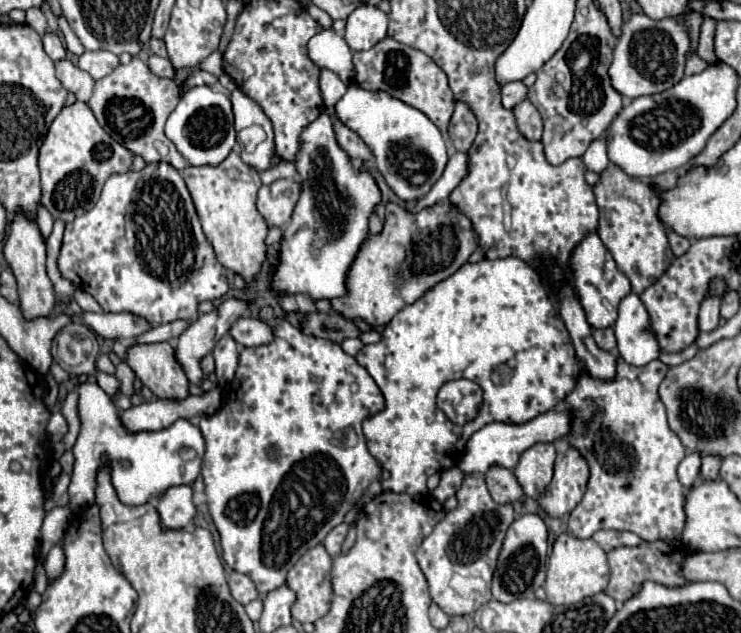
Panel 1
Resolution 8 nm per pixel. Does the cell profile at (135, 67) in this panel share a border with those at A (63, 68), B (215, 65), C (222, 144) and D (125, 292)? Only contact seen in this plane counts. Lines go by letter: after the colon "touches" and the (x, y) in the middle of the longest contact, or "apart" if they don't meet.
A: touches (92, 92)
B: apart
C: touches (167, 119)
D: touches (157, 162)

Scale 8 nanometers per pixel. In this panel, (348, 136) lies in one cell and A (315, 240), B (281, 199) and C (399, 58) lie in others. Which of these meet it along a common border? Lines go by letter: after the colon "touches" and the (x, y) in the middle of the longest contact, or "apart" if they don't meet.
A: touches (336, 138)
B: apart
C: apart

